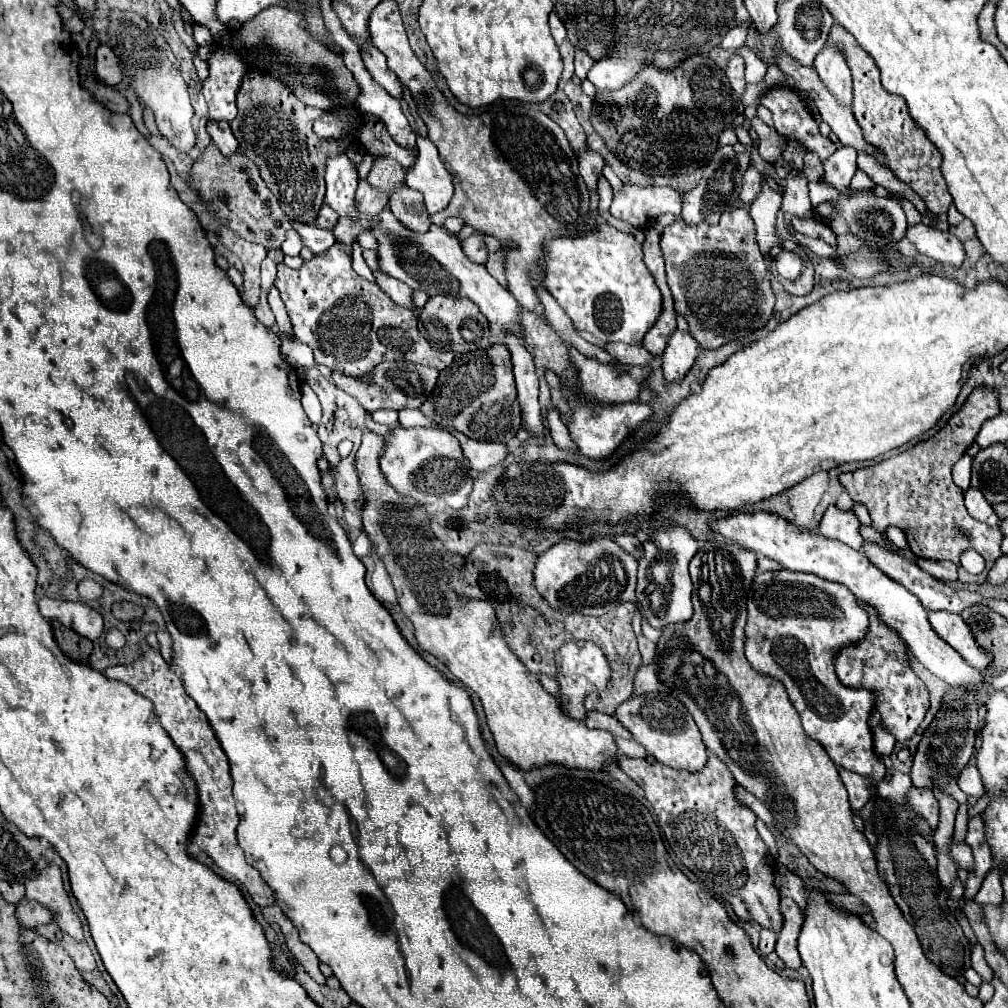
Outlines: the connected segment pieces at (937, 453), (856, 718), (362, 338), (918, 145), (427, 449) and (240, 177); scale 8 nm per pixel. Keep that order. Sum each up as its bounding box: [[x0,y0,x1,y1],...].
[[839,387,1003,583],[745,569,885,785],[275,243,453,379],[829,25,951,215],[379,427,473,509],[189,145,291,249]]

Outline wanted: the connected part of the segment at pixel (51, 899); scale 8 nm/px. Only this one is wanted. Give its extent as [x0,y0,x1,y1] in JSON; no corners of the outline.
[25,865,83,941]

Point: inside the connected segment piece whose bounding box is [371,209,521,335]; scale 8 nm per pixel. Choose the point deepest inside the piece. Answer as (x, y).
(433, 261)

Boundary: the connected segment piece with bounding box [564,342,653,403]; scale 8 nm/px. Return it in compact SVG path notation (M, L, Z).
M567 342L564 344L569 350L573 363L581 371L577 375L577 379L581 381L581 393L585 393L585 397L595 399L599 403L637 401L637 393L641 391L641 381L647 381L651 377L653 369L633 369L633 365L625 365L625 373L617 373L613 365L587 359L572 345Z

